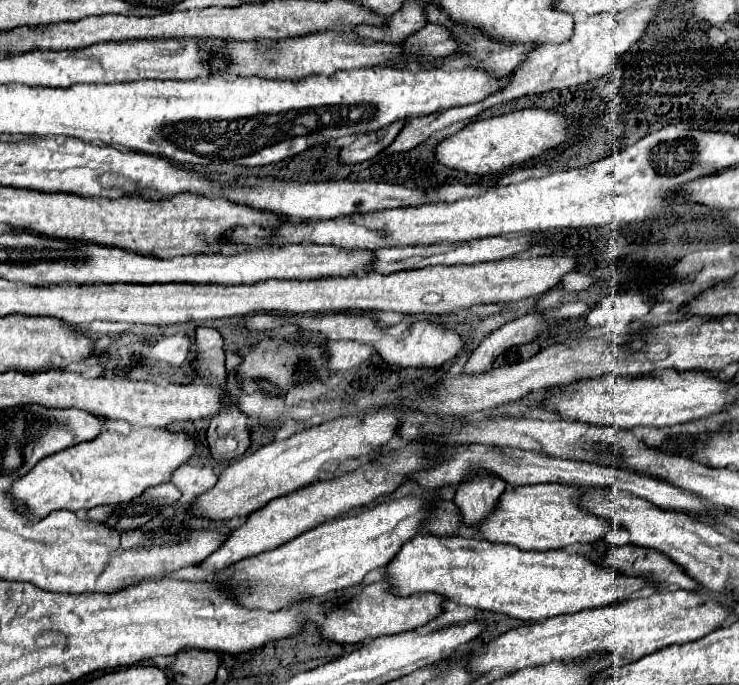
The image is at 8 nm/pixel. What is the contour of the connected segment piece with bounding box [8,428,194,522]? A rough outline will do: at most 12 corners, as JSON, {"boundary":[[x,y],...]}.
{"boundary":[[104,432],[44,458],[8,496],[32,522],[130,502],[194,440]]}

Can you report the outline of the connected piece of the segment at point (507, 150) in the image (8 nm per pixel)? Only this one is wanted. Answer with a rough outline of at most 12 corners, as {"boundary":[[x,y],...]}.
{"boundary":[[526,108],[468,124],[440,164],[500,172],[558,146],[562,116]]}

